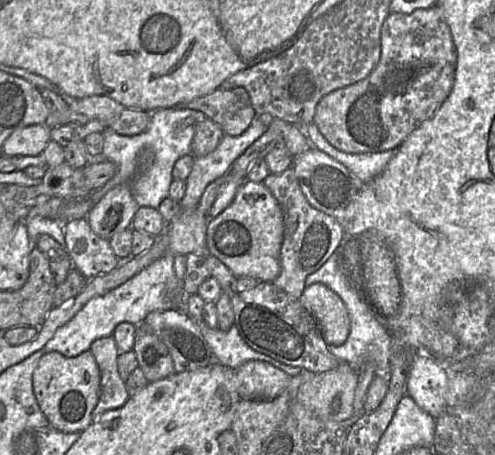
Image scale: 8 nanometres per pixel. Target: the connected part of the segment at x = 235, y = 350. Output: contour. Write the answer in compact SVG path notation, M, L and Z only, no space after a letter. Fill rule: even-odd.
M204 321L198 322L198 326L217 362L222 365L236 368L249 360L261 360L281 369L290 376L303 370L302 367L287 365L252 349L241 337L235 324L225 331L218 327L211 328Z

